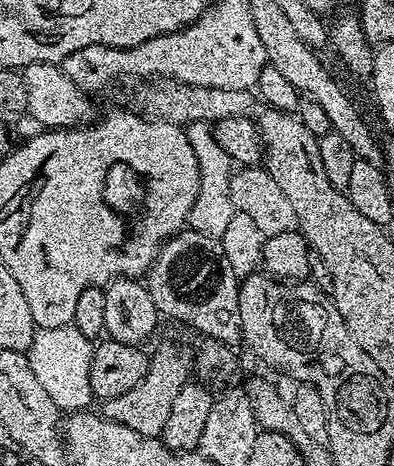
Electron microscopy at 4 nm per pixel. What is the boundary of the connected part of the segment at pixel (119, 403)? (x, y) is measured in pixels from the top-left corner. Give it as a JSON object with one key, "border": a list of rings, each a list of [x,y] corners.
{"border":[[[167,339],[155,352],[150,352],[145,377],[133,389],[102,404],[101,414],[105,419],[112,419],[134,431],[150,432],[152,436],[162,436],[165,421],[173,409],[177,393],[189,382],[193,374],[193,351],[175,339]]]}

